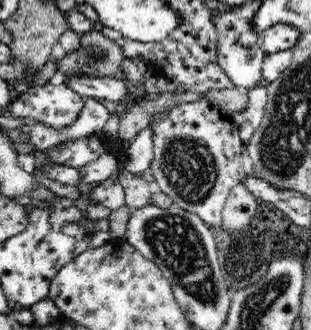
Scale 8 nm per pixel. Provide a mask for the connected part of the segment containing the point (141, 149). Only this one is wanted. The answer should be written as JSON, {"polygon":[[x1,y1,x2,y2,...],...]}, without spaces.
{"polygon":[[149,124,129,142,123,160,124,168,131,171,131,174,139,176,150,167,153,157,152,132]]}

